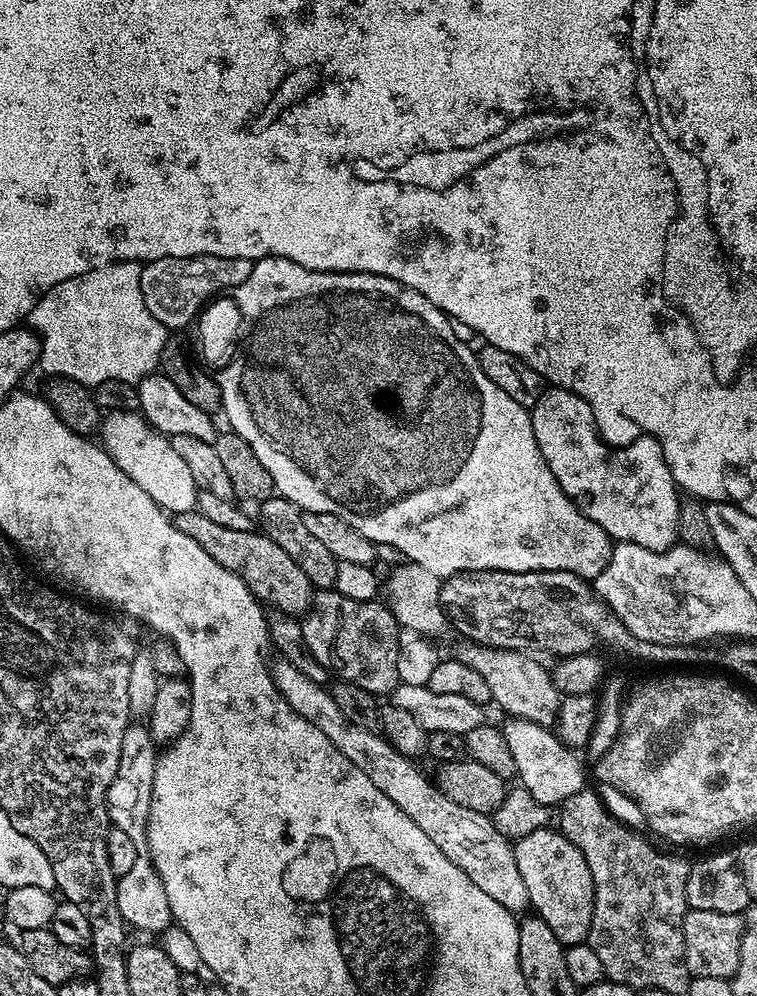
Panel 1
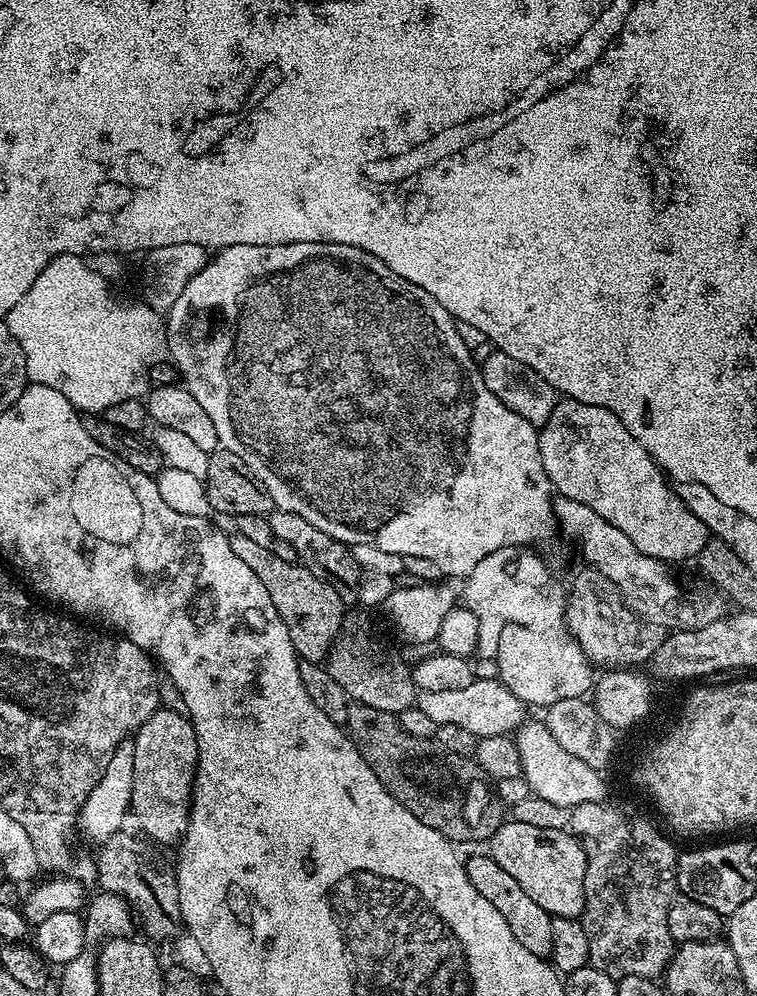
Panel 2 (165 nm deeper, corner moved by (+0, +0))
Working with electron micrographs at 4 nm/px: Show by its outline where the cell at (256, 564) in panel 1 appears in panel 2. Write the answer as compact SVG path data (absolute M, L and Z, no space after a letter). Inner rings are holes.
M239 534L228 536L230 550L262 578L262 586L270 590L270 598L282 618L286 622L286 630L290 630L290 642L294 642L294 650L301 660L309 660L311 664L327 661L328 653L332 650L332 643L340 635L341 628L346 623L346 605L344 600L322 578L318 578L309 568L299 562L286 562L278 558L276 552L266 550L266 546L258 546L250 538Z

